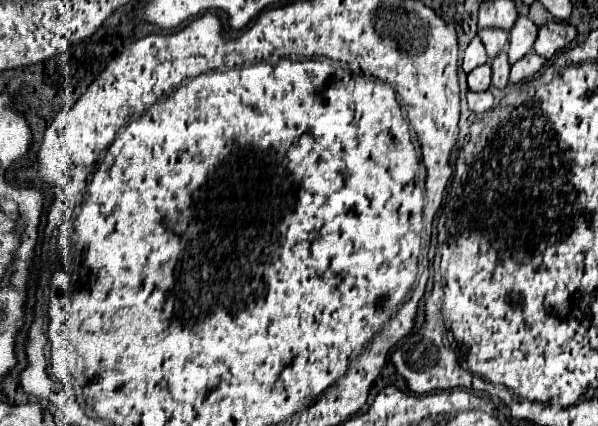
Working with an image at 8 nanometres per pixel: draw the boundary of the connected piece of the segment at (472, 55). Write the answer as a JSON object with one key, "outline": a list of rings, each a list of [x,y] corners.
{"outline":[[[474,37],[468,45],[468,49],[464,51],[464,61],[462,61],[462,69],[464,73],[470,73],[474,67],[478,65],[484,65],[488,61],[488,55],[486,55],[486,49],[482,45],[482,41],[478,37]]]}

